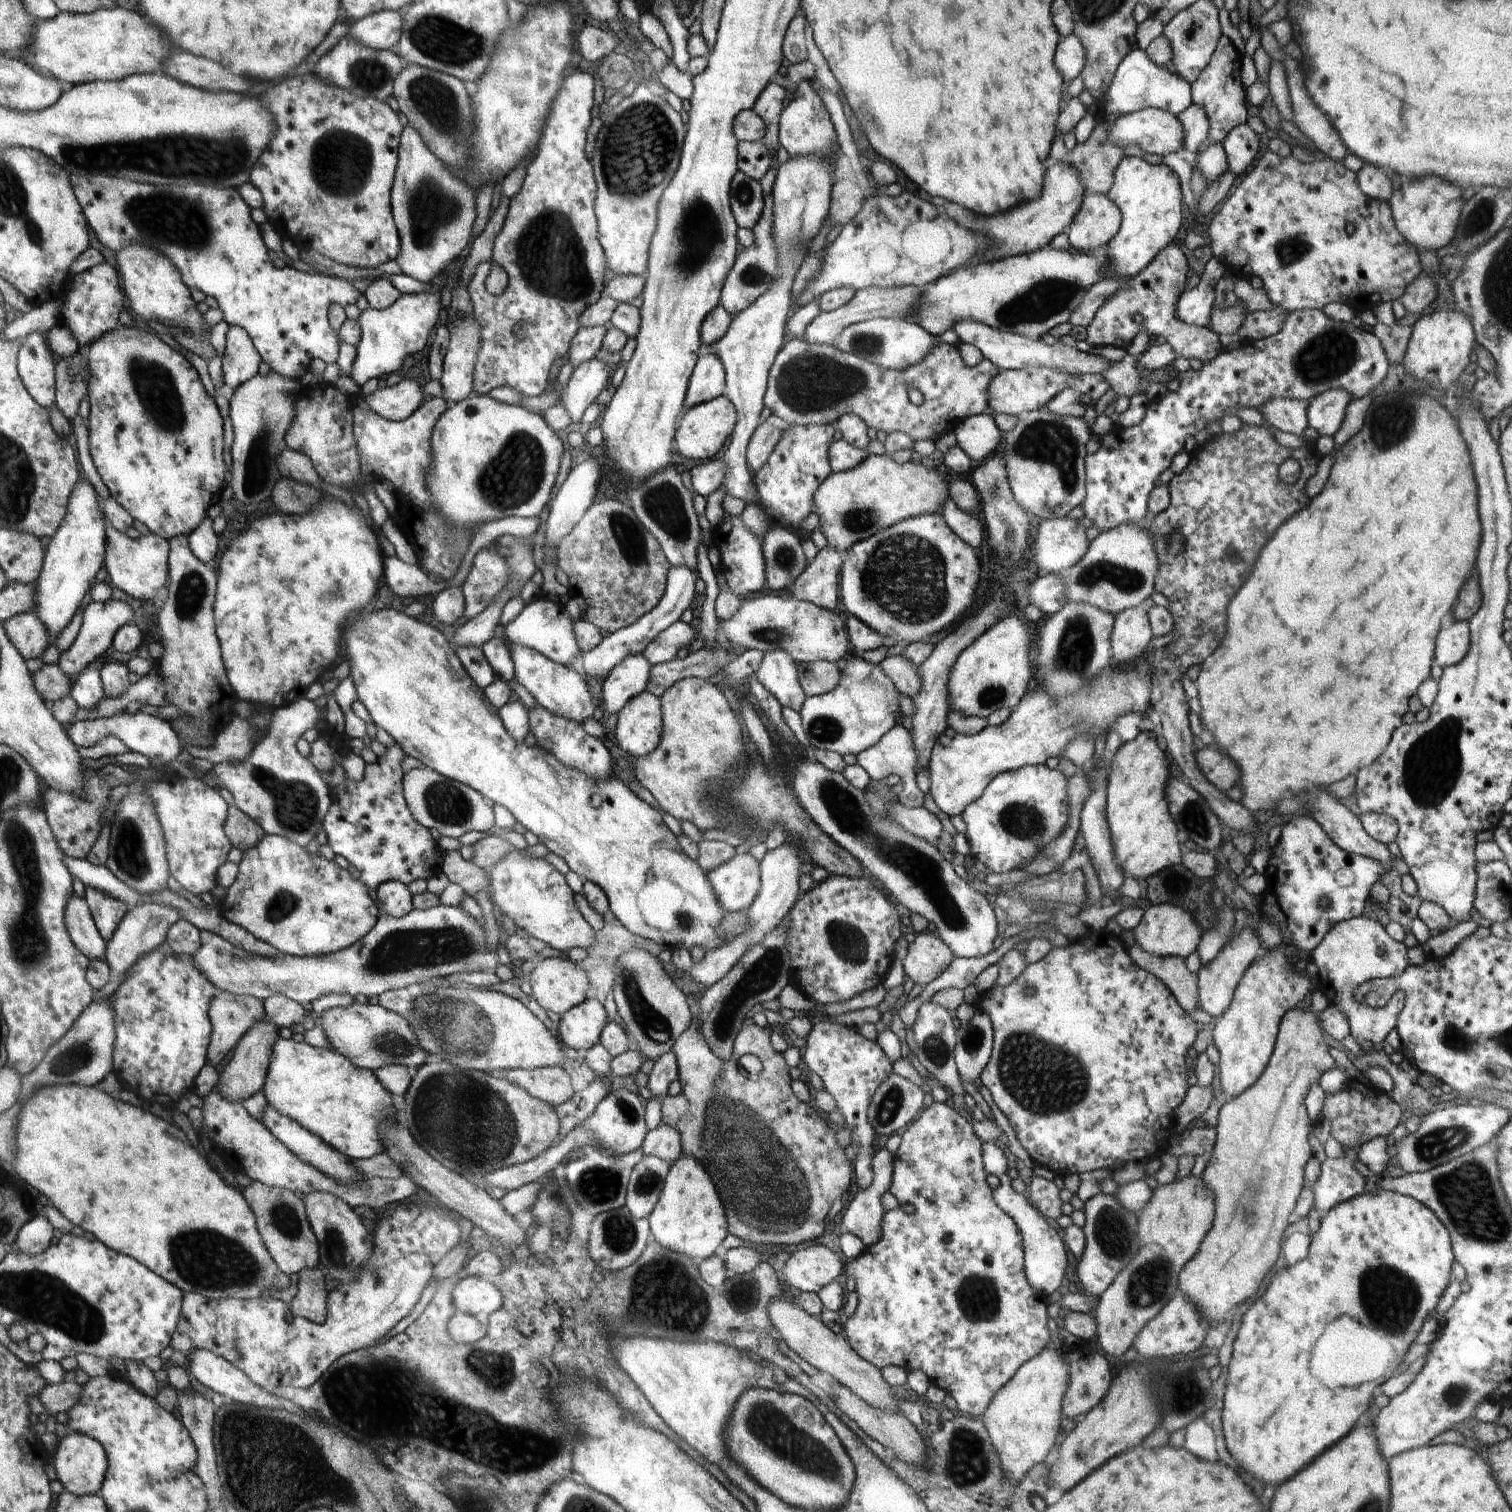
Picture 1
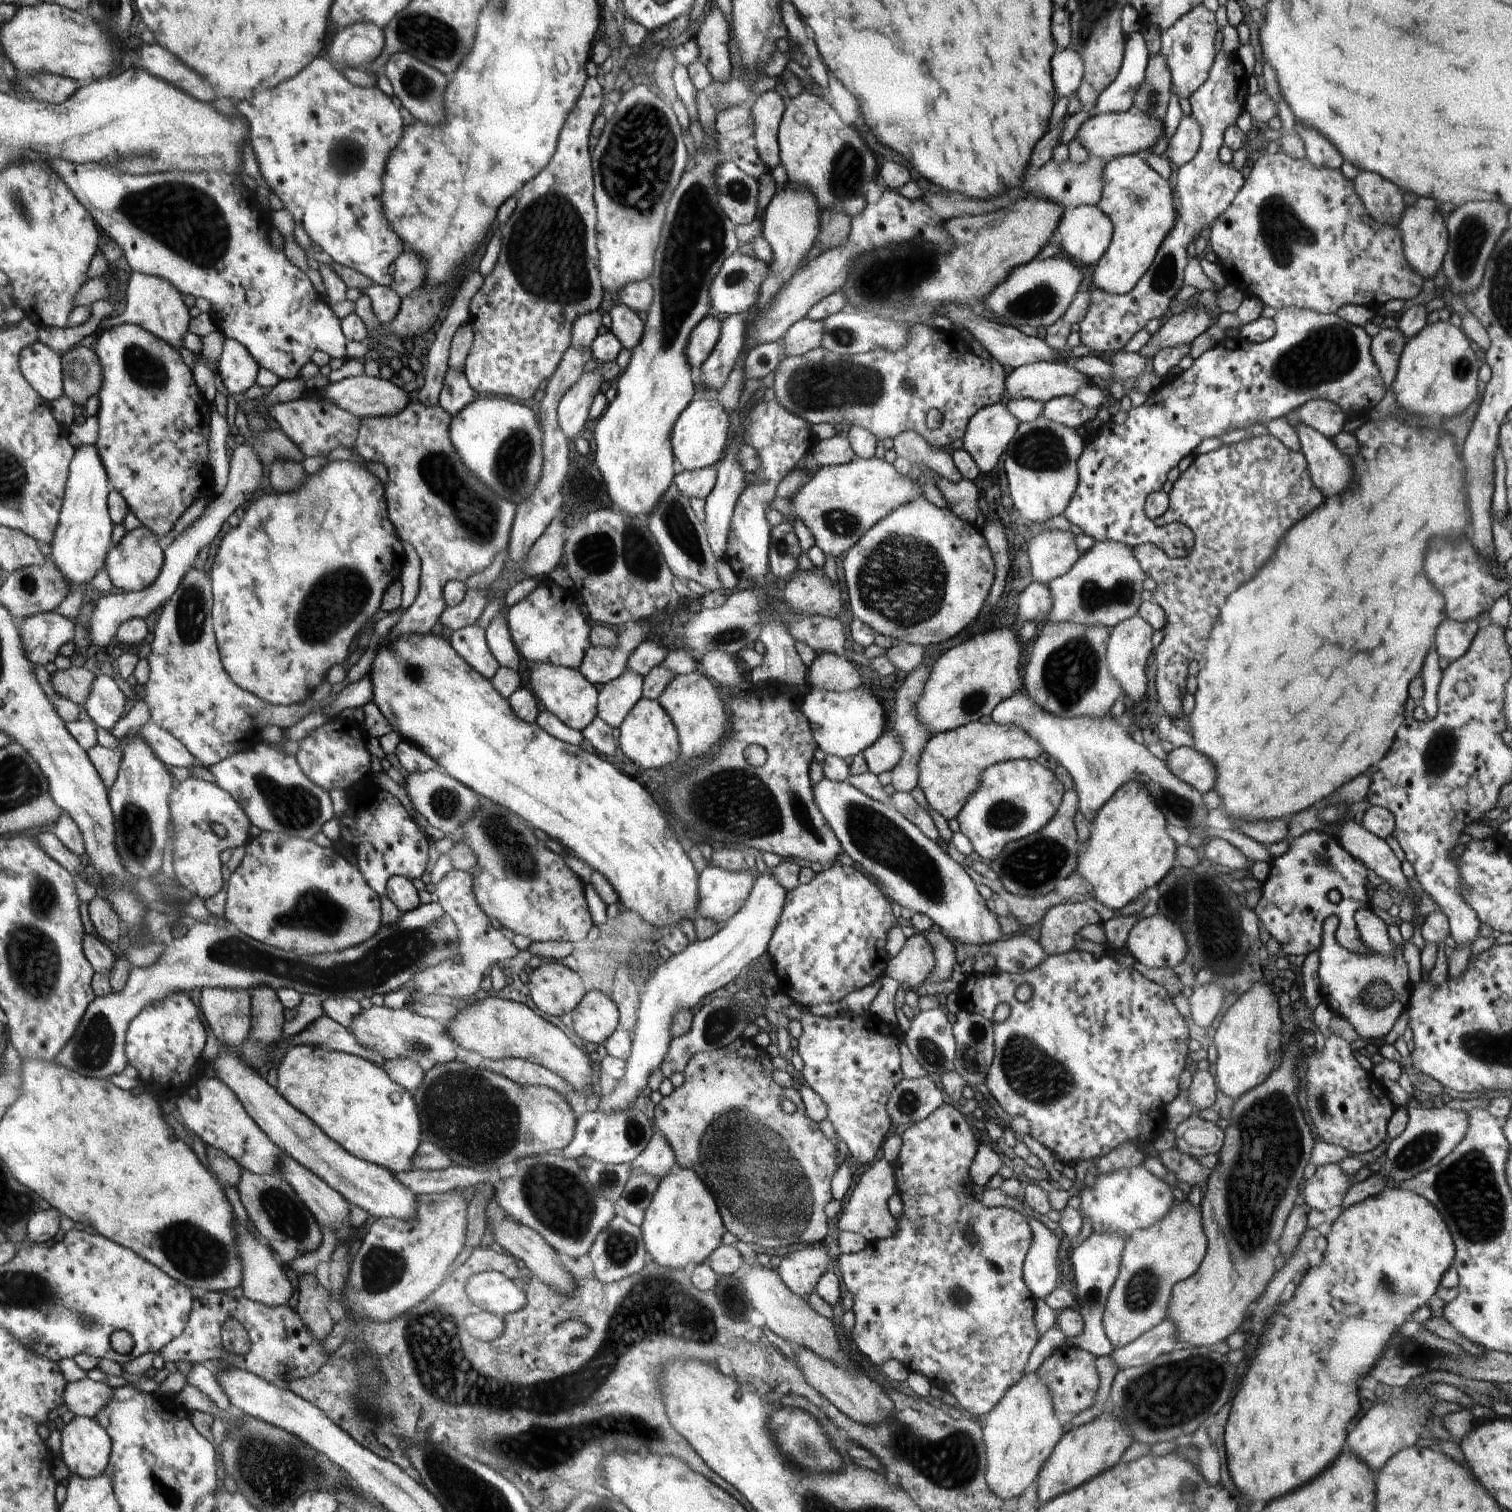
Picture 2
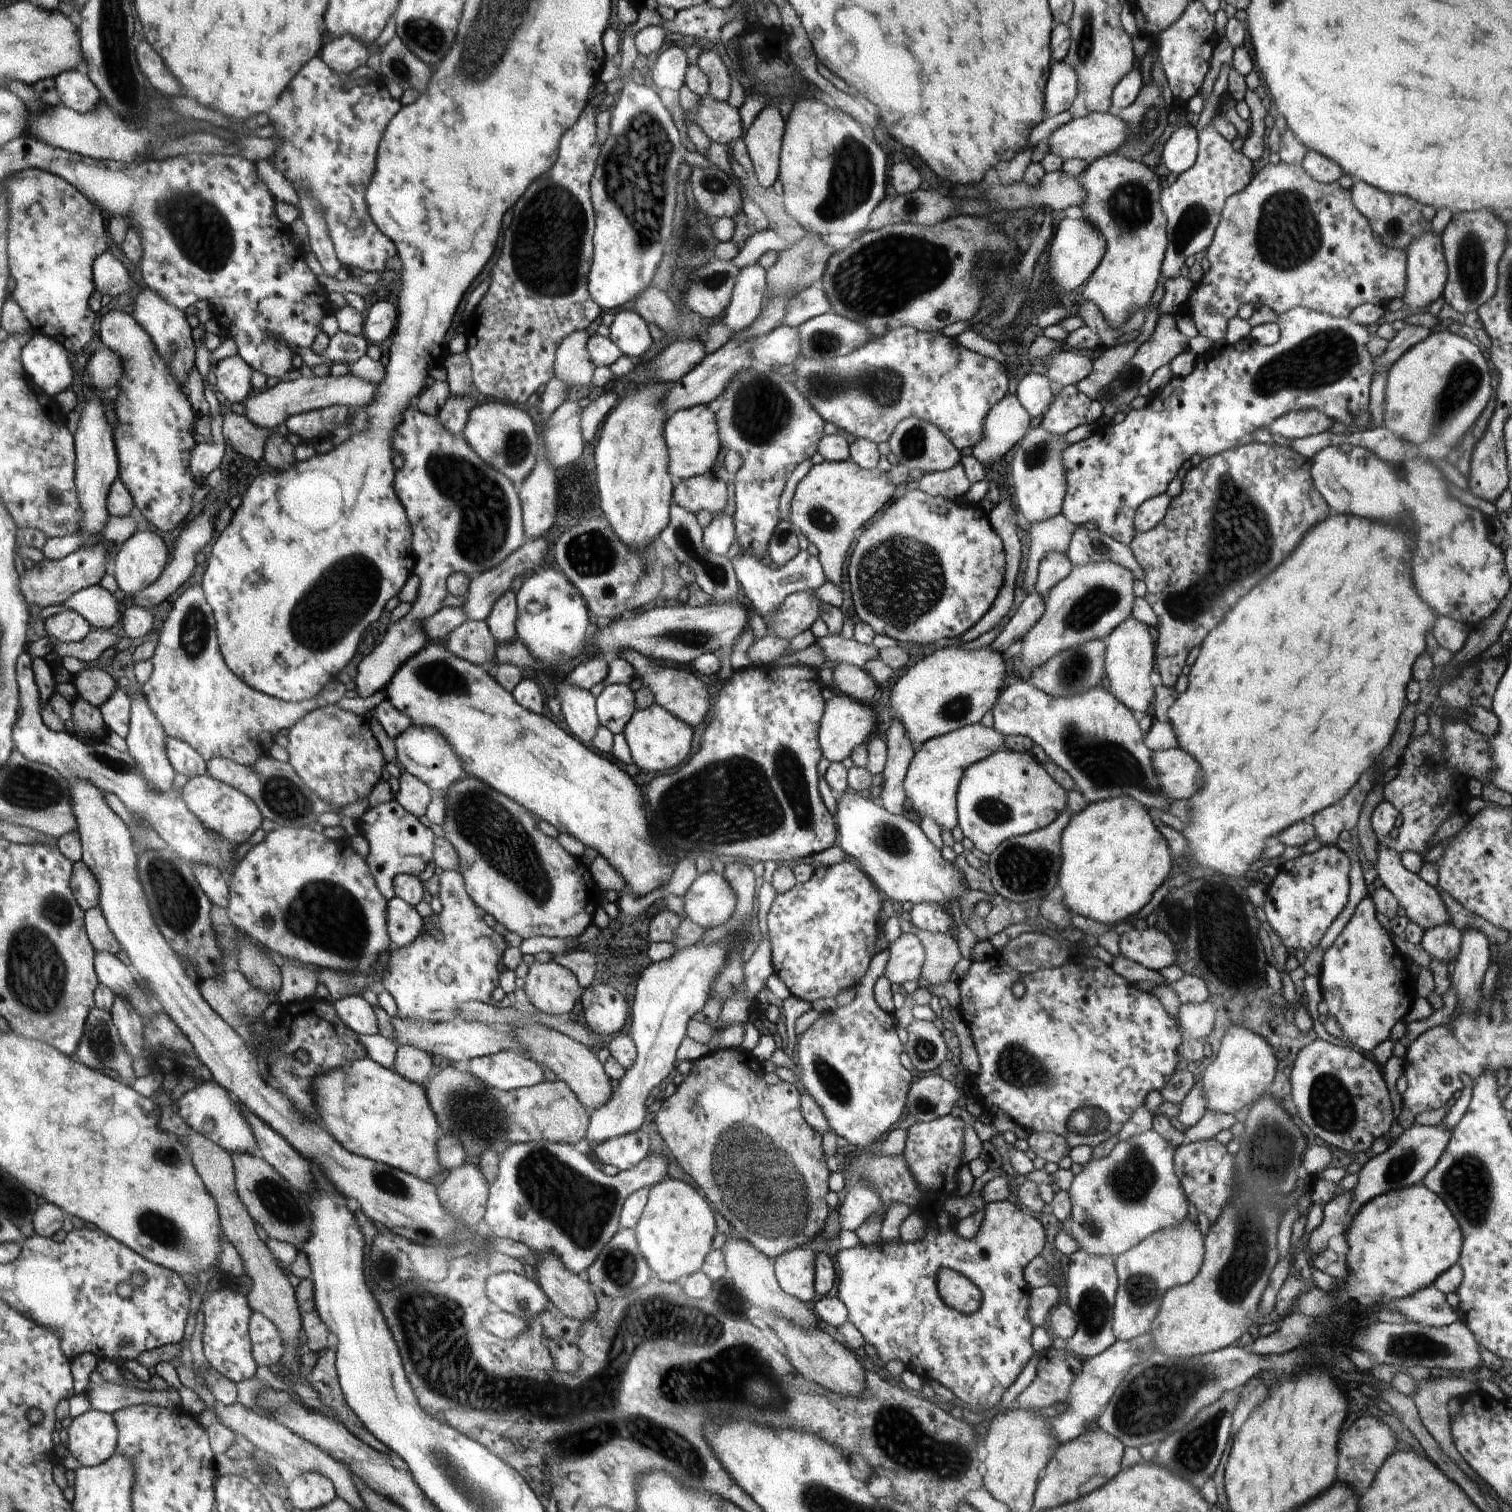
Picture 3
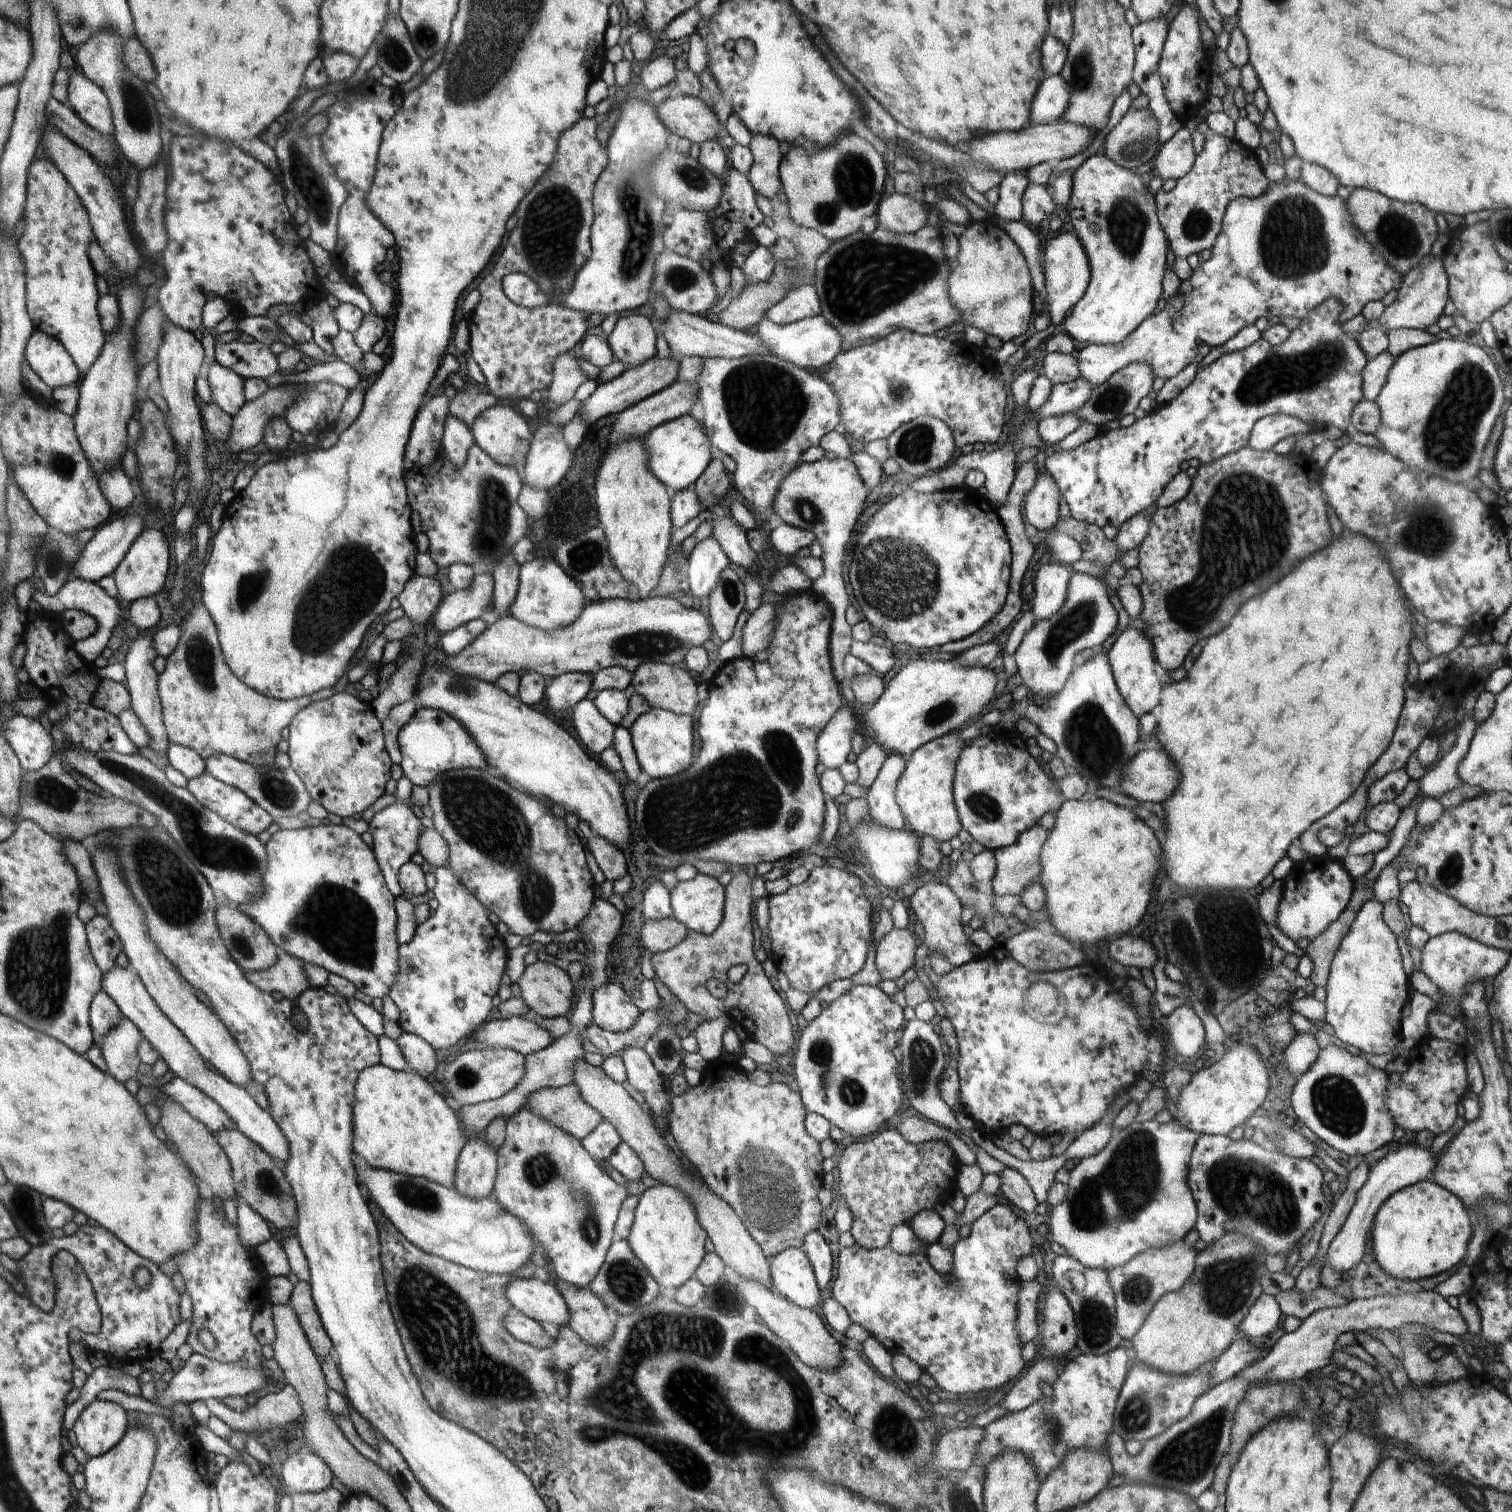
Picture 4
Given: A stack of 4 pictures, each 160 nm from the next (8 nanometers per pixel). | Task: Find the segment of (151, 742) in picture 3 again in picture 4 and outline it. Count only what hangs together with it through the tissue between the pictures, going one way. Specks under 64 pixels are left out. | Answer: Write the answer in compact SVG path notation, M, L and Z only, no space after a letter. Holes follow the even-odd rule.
M138 636L134 639L124 658L125 668L125 686L129 689L132 702L132 710L137 713L138 718L144 722L148 734L152 737L152 743L149 744L150 750L156 754L166 755L169 750L168 729L164 723L164 708L162 708L161 697L157 691L157 680L159 674L152 667L152 661L157 657L153 649L153 636Z

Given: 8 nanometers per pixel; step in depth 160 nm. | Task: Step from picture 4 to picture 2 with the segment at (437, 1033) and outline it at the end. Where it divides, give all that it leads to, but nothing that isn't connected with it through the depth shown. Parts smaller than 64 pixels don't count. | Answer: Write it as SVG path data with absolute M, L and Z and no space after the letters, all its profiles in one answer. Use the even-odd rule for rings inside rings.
M458 869L450 870L444 874L440 882L433 889L438 895L438 903L442 905L447 913L452 917L453 921L457 925L458 940L459 940L459 956L462 957L461 963L455 963L454 960L444 961L442 964L434 965L427 968L417 975L414 975L413 982L410 986L415 987L415 991L410 994L410 1000L406 1008L409 1008L409 1004L413 1003L416 999L420 999L422 995L438 995L450 1000L466 1001L470 996L474 996L474 992L480 988L480 980L484 974L488 974L491 971L493 964L496 962L508 962L513 959L518 953L521 953L512 939L506 938L502 932L496 930L496 927L490 926L489 915L481 908L481 905L477 903L476 893L473 889L473 875L469 872L464 872Z

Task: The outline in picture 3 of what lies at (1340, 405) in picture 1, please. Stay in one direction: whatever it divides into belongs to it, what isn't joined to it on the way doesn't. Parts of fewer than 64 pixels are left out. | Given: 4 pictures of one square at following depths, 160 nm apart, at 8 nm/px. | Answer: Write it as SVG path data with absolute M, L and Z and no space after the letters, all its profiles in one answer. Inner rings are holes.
M1318 409L1289 412L1267 427L1271 434L1280 434L1290 440L1301 439L1326 432L1334 421Z

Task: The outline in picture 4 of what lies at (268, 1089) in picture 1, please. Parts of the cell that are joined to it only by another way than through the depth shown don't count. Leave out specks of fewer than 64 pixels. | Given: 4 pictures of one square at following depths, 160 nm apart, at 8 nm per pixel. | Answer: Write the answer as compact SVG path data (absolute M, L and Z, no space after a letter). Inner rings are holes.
M378 1063L360 1071L354 1083L353 1095L352 1150L363 1164L373 1169L384 1169L434 1181L449 1189L456 1186L456 1170L460 1154L466 1144L465 1134L461 1130L460 1118L425 1077L414 1072L395 1071Z

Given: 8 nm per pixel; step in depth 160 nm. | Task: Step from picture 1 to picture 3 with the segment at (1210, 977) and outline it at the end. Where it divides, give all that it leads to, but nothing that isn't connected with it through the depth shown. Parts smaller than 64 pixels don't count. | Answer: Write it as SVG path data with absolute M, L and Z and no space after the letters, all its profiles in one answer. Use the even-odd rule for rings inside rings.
M1208 1001L1201 1003L1189 1002L1182 1003L1179 1009L1179 1016L1176 1018L1177 1023L1189 1038L1206 1038L1215 1025L1215 1014L1217 1009Z

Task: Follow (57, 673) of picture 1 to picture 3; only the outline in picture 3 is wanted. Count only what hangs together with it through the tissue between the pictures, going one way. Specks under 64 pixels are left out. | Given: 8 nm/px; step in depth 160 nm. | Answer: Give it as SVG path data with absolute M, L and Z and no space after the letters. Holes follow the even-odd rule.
M82 667L71 681L77 696L86 699L96 708L101 708L102 704L108 702L117 688L117 681L97 667Z

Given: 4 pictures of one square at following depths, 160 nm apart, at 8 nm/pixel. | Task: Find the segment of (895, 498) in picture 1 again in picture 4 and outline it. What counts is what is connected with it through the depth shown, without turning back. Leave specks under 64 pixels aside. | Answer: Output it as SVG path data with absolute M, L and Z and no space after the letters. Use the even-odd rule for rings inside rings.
M822 458L814 463L802 464L795 468L794 472L789 472L773 502L775 516L779 517L781 522L813 532L813 536L816 537L814 540L824 548L820 556L823 562L823 573L813 582L811 590L814 594L821 594L832 606L830 654L832 654L833 673L839 683L845 675L843 660L849 654L854 641L851 637L851 626L845 619L845 610L850 602L842 580L842 564L844 564L846 544L850 540L854 526L859 518L870 513L864 507L869 493L857 468L849 459Z

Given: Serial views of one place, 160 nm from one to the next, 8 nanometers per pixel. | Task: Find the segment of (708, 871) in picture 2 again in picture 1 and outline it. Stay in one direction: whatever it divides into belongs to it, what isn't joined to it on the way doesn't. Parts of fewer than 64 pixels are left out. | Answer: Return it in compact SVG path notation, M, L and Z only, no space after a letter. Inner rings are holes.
M750 852L737 854L710 871L709 881L725 911L747 911L760 894L760 861Z

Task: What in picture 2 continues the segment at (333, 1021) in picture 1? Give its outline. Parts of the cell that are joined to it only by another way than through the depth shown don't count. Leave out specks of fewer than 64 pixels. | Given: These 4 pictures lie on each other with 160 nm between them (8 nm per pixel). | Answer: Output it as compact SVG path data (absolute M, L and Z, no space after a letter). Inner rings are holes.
M372 1005L371 1008L362 1009L351 1020L347 1029L362 1046L381 1054L386 1061L397 1058L412 1059L424 1072L437 1064L456 1061L456 1058L464 1058L470 1053L453 1040L448 1026L443 1021L420 1016L406 1007L393 1009L386 1005Z

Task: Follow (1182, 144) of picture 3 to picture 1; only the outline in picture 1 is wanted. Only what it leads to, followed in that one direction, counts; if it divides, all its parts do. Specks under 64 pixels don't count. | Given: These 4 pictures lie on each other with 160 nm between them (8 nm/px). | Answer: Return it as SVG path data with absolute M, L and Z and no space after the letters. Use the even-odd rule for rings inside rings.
M1192 102L1177 117L1185 130L1183 148L1197 153L1201 150L1200 146L1203 145L1210 130L1206 111L1199 104Z

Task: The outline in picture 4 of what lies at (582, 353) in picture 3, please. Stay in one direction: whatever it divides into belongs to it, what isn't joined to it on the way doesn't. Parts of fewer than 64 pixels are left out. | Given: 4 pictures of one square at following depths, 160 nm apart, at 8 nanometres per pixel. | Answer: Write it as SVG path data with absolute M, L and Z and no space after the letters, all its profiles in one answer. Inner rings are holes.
M562 354L553 364L553 382L547 388L548 400L560 405L566 404L573 398L578 386L587 379L580 368L577 354Z

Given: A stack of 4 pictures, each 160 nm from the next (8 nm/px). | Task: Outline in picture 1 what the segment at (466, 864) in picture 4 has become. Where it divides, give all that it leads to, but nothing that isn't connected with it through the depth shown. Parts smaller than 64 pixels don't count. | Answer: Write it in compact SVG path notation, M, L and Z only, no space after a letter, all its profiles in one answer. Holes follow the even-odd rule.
M513 848L511 853L507 853L489 868L487 875L490 879L493 906L498 907L499 915L512 918L514 923L524 928L531 937L565 952L576 946L588 949L588 946L596 942L594 930L588 926L588 922L582 918L574 904L574 894L566 884L564 875L545 858L529 858L524 850Z

